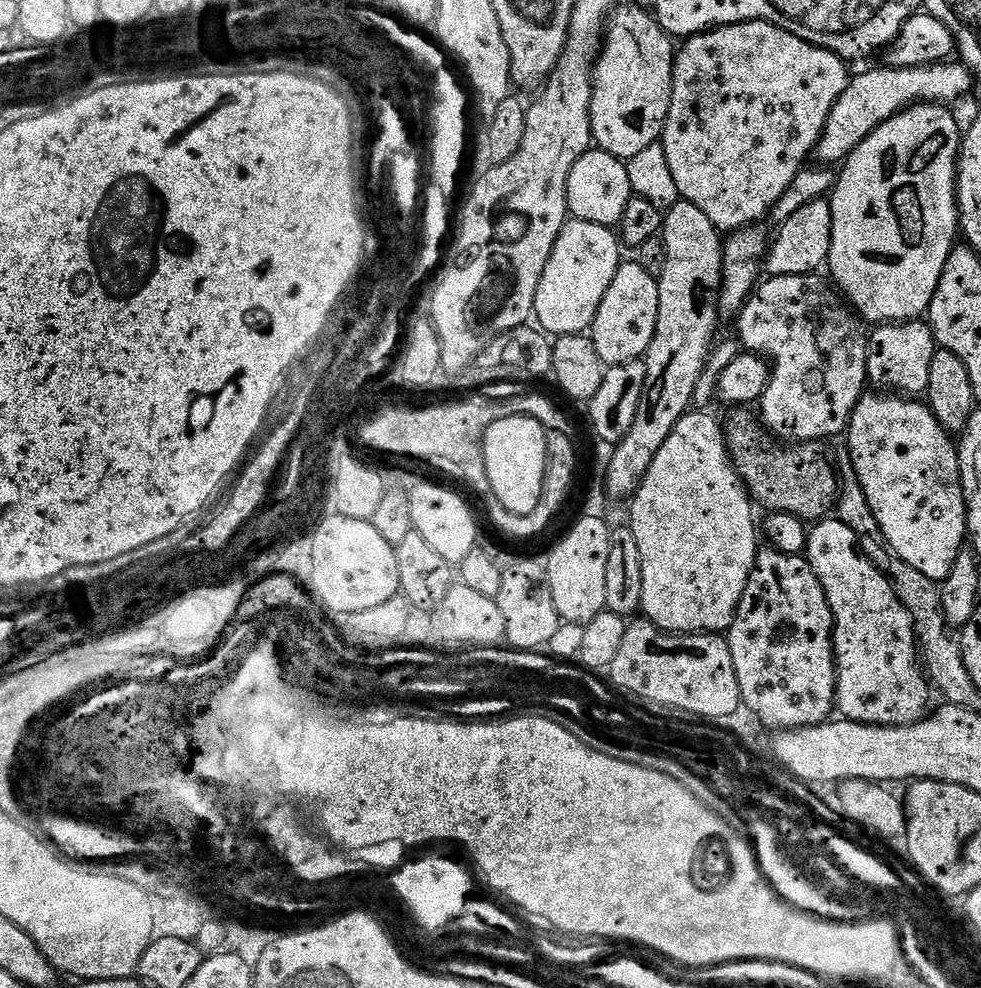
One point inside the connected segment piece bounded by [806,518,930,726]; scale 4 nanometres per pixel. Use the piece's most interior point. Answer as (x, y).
(879, 676)

